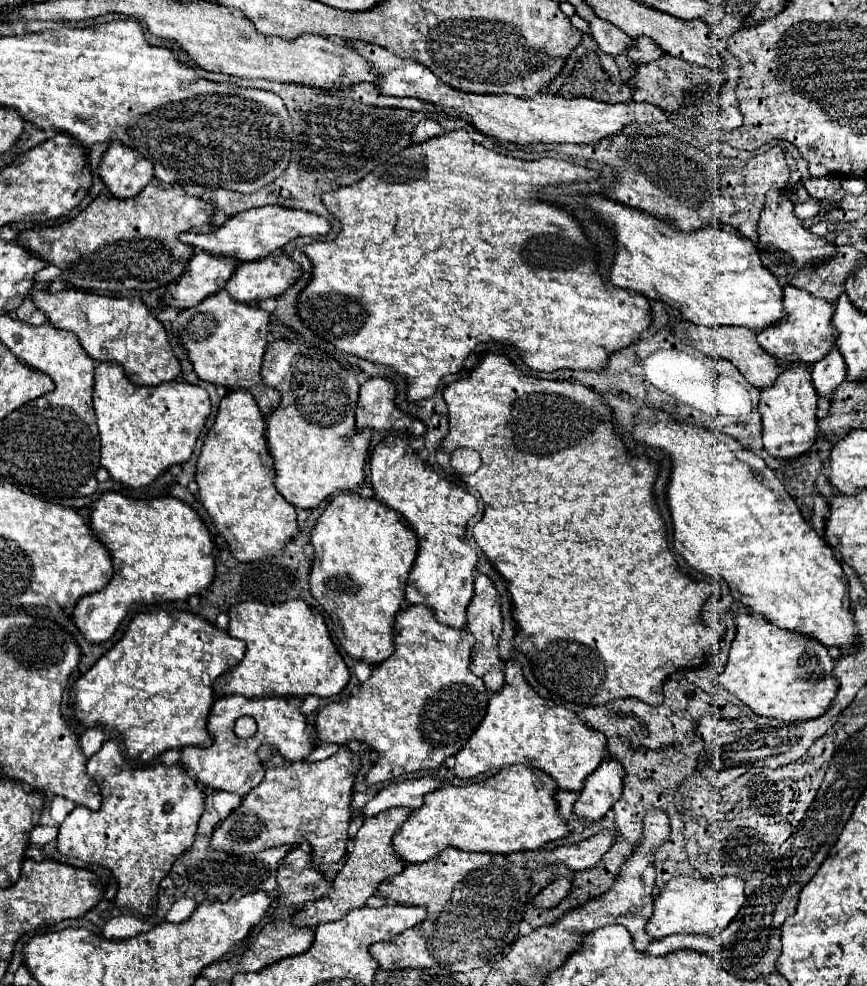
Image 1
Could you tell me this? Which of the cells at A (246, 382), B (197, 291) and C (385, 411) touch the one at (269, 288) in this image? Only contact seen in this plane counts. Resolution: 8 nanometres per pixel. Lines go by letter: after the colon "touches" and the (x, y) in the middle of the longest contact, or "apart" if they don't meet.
A: touches (237, 299)
B: touches (231, 275)
C: apart

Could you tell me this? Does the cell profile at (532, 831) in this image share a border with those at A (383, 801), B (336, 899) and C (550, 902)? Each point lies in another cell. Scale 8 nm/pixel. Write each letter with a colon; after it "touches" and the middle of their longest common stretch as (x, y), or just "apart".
A: touches (429, 793)
B: touches (392, 839)
C: apart

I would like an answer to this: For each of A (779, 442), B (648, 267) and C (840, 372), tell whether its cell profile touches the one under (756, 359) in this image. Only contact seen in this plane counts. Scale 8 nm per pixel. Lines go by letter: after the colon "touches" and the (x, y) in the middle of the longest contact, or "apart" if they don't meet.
A: touches (774, 380)
B: touches (720, 326)
C: apart

